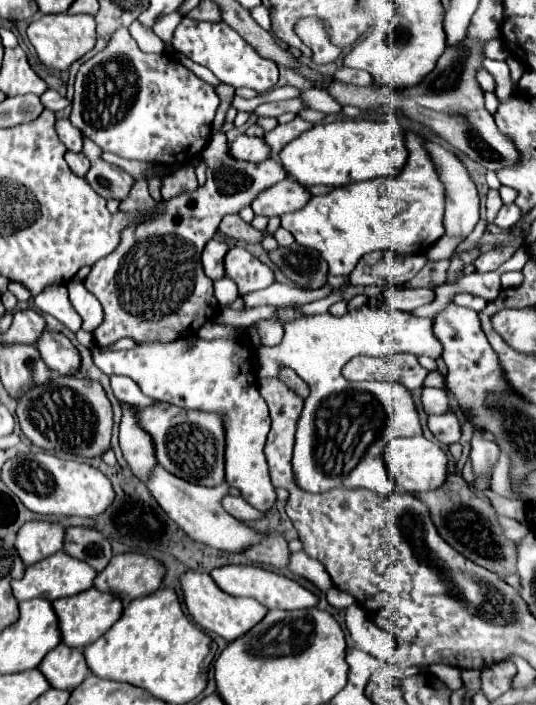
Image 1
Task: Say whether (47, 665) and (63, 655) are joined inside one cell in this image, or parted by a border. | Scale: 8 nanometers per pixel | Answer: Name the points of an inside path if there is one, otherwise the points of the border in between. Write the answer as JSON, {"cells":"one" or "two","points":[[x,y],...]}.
{"cells":"one","points":[[55,660]]}

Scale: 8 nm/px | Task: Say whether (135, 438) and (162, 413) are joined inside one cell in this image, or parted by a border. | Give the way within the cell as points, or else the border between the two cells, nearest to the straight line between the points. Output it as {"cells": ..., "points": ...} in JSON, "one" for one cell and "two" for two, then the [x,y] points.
{"cells":"two","points":[[138,408],[139,425],[143,428],[143,431],[147,432],[147,435],[151,436],[152,442],[155,446],[155,459],[158,459],[159,465]]}

